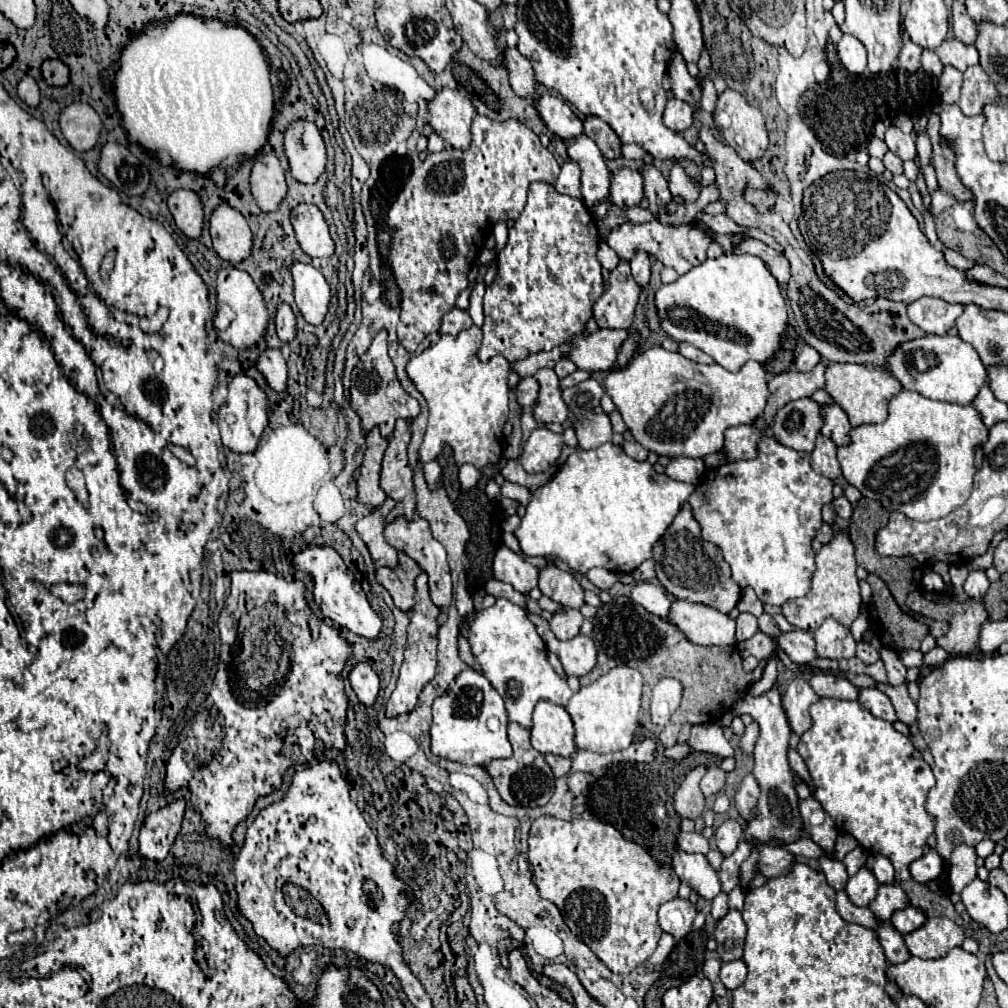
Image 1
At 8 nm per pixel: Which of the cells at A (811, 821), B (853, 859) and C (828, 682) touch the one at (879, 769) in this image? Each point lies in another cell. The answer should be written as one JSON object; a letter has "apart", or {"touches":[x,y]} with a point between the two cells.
{"A":{"touches":[826,812]},"B":{"touches":[864,848]},"C":{"touches":[838,698]}}

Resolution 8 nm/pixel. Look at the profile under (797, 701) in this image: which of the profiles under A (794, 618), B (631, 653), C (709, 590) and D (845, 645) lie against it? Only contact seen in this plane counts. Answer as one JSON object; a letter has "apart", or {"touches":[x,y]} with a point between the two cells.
{"A":"apart","B":"apart","C":"apart","D":"apart"}

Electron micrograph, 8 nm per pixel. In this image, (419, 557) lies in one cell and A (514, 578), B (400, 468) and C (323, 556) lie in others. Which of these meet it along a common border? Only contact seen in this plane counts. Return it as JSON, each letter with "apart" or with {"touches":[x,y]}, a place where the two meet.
{"A":"apart","B":{"touches":[403,517]},"C":"apart"}

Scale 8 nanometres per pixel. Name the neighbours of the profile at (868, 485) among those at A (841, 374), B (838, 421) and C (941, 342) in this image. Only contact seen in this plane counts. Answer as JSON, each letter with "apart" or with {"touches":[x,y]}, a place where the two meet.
{"A":{"touches":[886,415]},"B":{"touches":[848,439]},"C":{"touches":[935,399]}}

